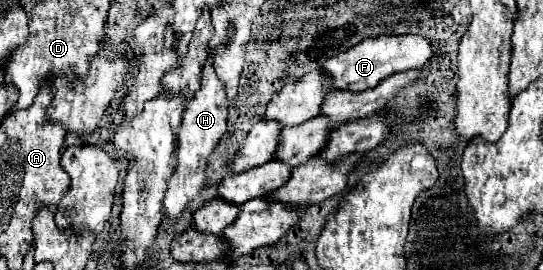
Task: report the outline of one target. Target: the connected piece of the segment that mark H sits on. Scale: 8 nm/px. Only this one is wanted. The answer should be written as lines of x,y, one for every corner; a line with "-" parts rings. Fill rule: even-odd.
208,56
206,64
202,68
202,86
186,102
182,124
180,124
178,134
176,134
178,166
168,180
168,190
166,190
166,198
164,198
164,210
166,210
170,220
178,220
180,214
184,212
186,204
202,192
204,176
206,176
206,160
226,132
226,116
228,116
226,86
218,80
218,76
212,68
212,56

